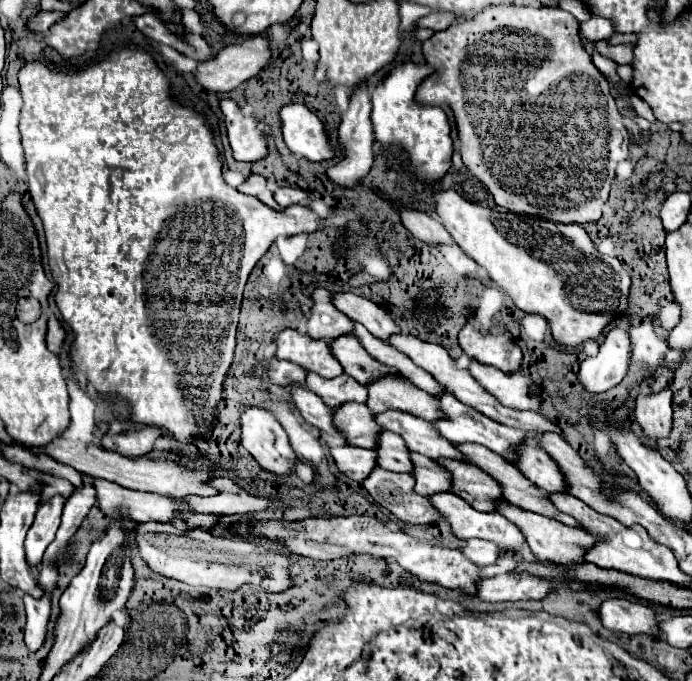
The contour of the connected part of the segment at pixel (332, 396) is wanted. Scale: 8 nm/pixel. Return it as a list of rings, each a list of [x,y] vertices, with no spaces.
[[[310,372],[306,388],[324,398],[324,402],[332,408],[344,402],[366,402],[368,398],[366,386],[360,386],[360,382],[356,382],[348,374],[340,374],[336,378],[322,378]]]

